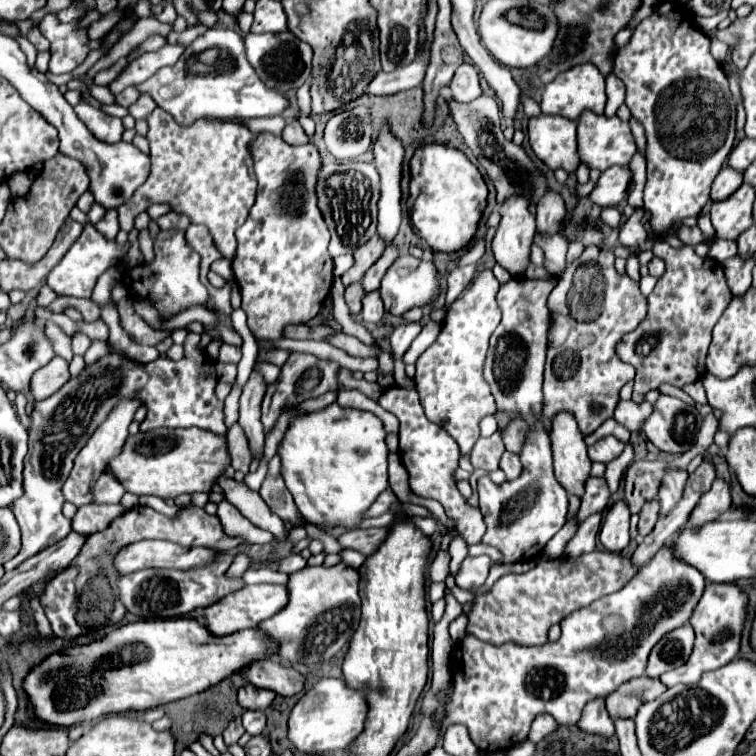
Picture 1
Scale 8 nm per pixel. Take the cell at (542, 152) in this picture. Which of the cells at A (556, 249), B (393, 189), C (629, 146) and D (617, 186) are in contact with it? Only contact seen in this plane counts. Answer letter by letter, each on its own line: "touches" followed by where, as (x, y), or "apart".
A: apart
B: apart
C: touches (576, 143)
D: apart

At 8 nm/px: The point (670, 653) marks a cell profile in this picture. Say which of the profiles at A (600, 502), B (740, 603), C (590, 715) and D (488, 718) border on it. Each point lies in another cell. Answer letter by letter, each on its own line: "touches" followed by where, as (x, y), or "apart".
A: apart
B: touches (688, 656)
C: apart
D: touches (659, 641)

